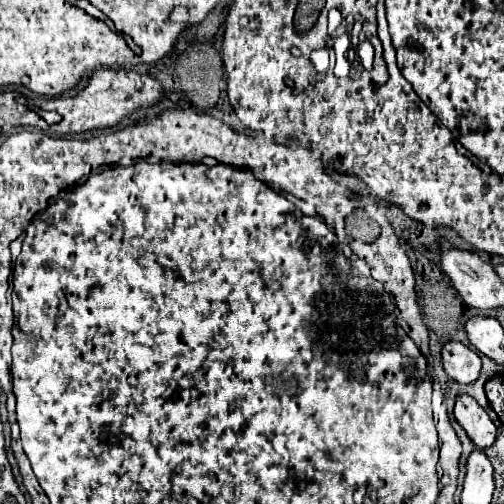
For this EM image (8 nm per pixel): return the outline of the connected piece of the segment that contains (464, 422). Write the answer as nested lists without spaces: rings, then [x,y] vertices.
[[[460,395],[456,399],[454,417],[480,451],[484,451],[496,441],[496,425],[470,395]]]

